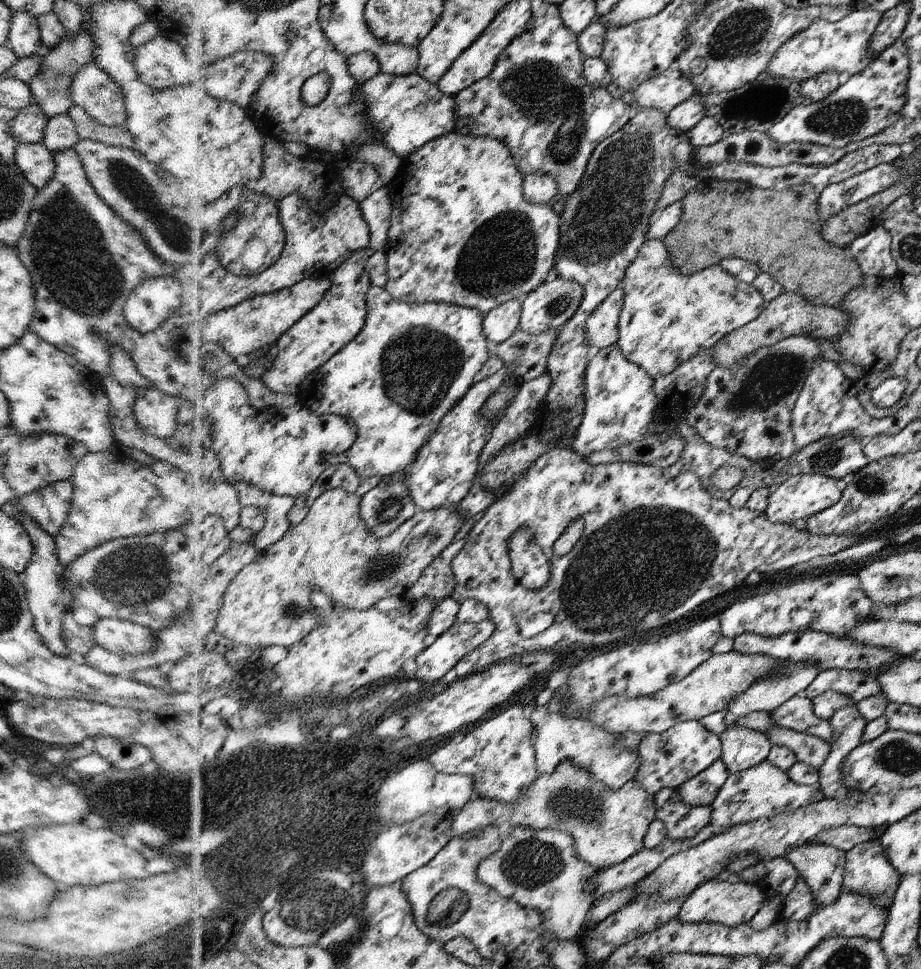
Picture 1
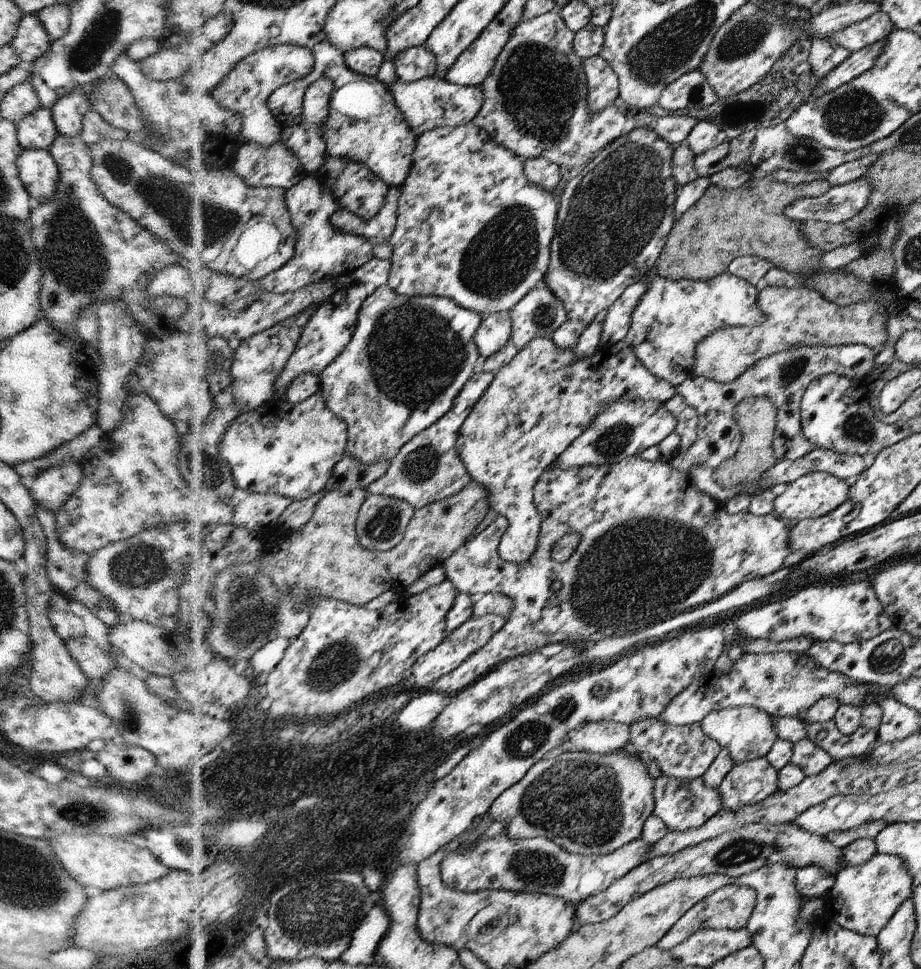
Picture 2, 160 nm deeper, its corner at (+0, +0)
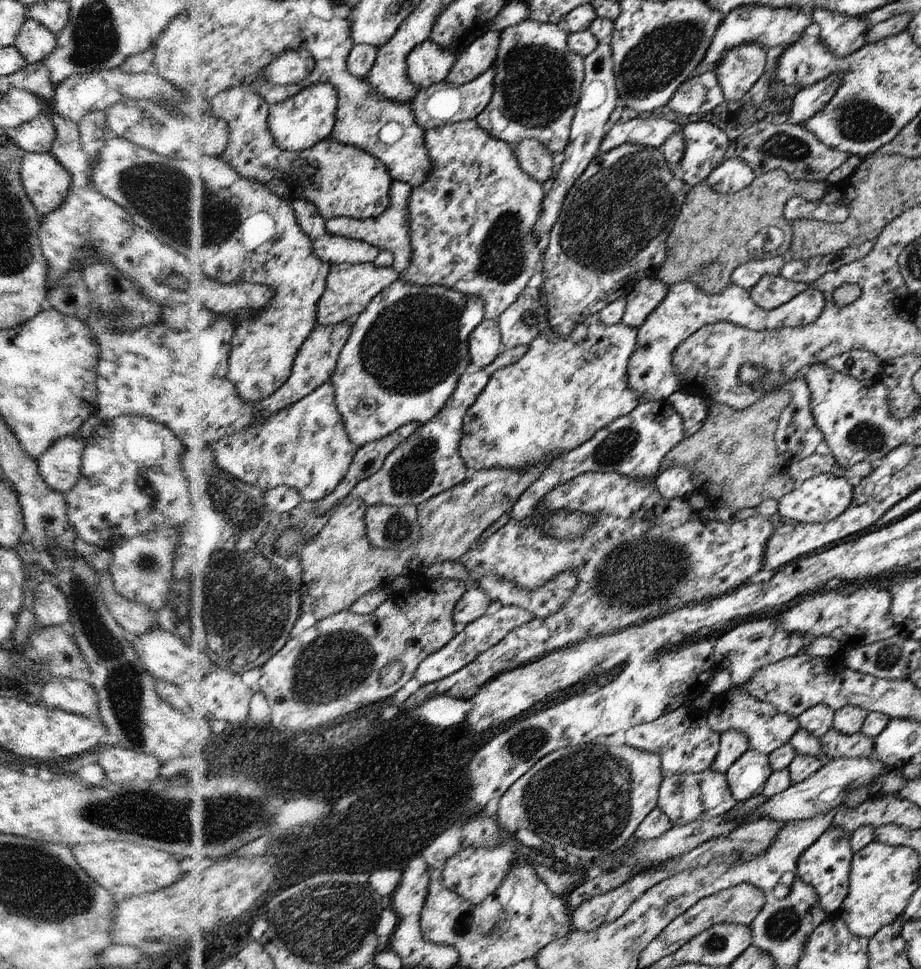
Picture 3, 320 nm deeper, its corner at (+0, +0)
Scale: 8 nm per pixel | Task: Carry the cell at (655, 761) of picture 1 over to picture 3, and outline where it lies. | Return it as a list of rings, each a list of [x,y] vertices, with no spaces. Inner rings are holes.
[[[685,704],[676,711],[650,723],[628,728],[625,745],[662,758],[662,772],[667,775],[698,774],[708,770],[719,751],[720,735],[708,726],[707,710]]]

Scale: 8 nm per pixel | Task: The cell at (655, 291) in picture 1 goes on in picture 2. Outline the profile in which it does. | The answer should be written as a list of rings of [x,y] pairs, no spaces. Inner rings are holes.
[[[652,267],[651,272],[644,274],[642,284],[646,284],[648,291],[644,292],[639,307],[635,309],[635,313],[631,317],[631,331],[623,341],[630,344],[635,356],[639,358],[646,369],[660,380],[667,381],[676,388],[694,374],[696,351],[699,344],[708,336],[714,335],[716,331],[724,328],[757,326],[768,318],[764,316],[763,310],[759,306],[761,288],[752,285],[744,278],[733,276],[727,271],[713,280],[669,280],[660,276],[657,269]]]

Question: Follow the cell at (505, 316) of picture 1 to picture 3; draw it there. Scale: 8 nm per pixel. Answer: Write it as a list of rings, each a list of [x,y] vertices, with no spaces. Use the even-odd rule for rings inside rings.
[[[484,320],[475,328],[468,344],[471,364],[466,372],[475,373],[494,363],[504,350],[502,332],[496,320]]]

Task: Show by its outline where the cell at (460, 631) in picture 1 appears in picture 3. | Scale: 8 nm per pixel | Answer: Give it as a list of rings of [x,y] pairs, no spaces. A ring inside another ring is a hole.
[[[497,606],[487,614],[480,616],[475,622],[468,624],[460,634],[455,634],[455,639],[443,647],[440,651],[424,660],[420,664],[419,671],[416,672],[416,679],[422,686],[430,685],[440,680],[447,679],[449,675],[467,667],[472,660],[479,658],[488,648],[495,647],[508,635],[508,632],[515,631],[516,628],[524,624],[531,623],[536,617],[527,609],[516,608],[516,606]]]

